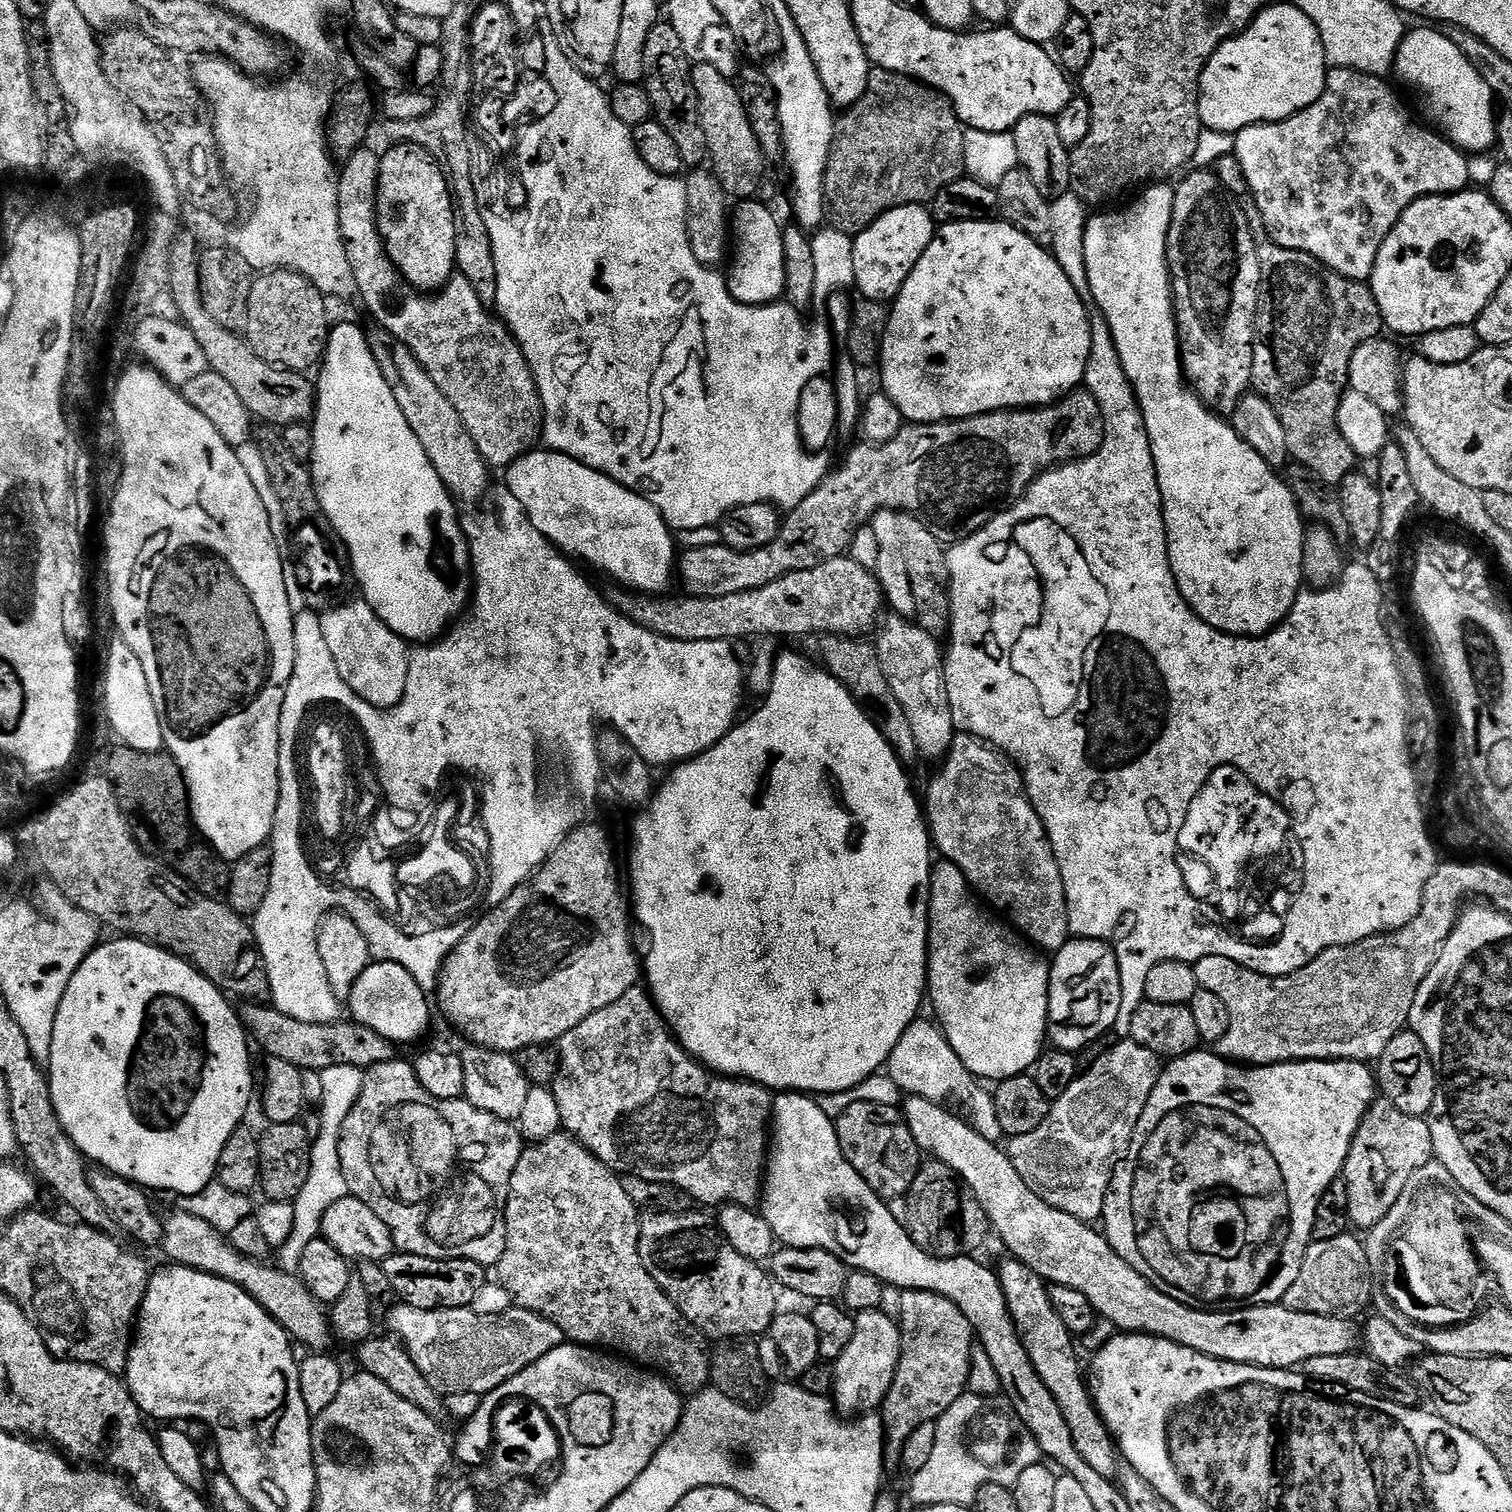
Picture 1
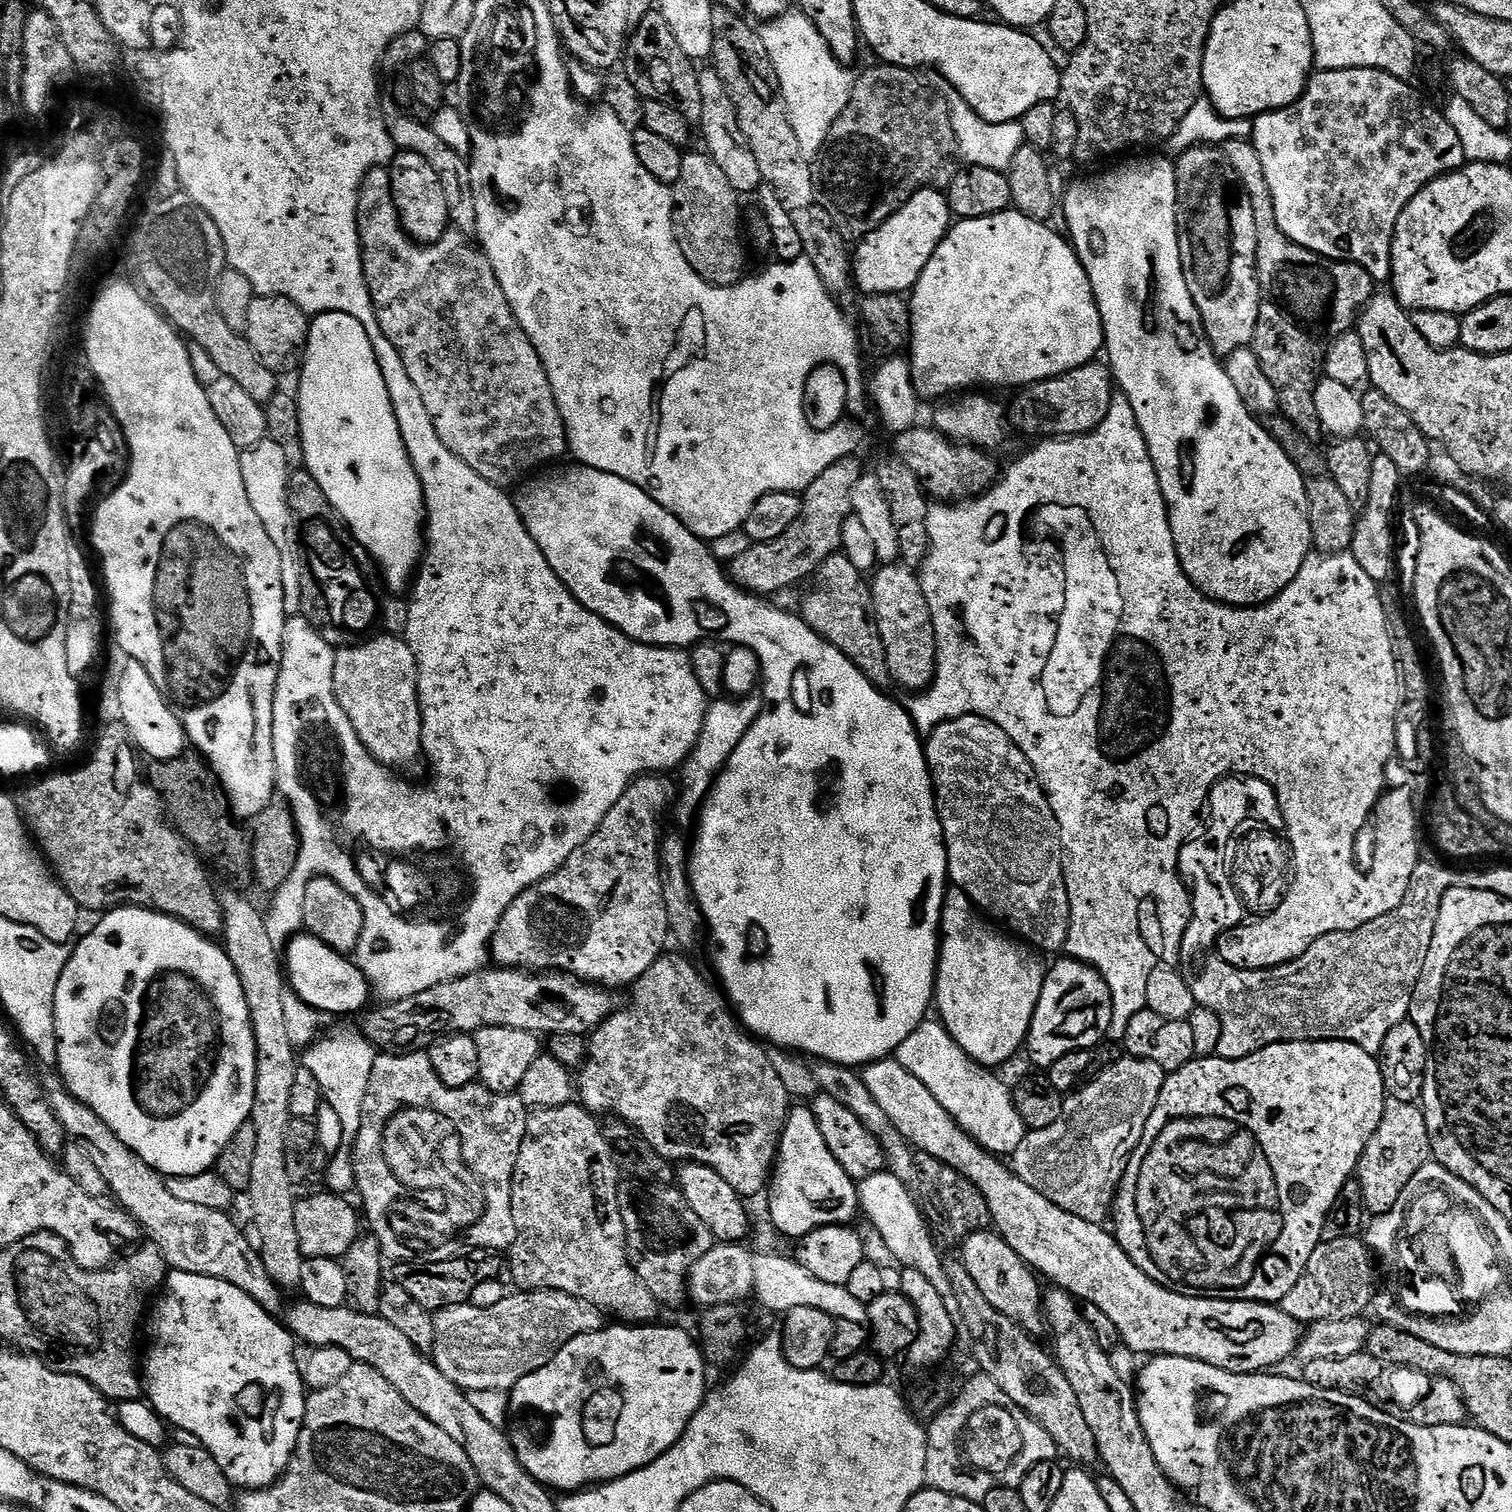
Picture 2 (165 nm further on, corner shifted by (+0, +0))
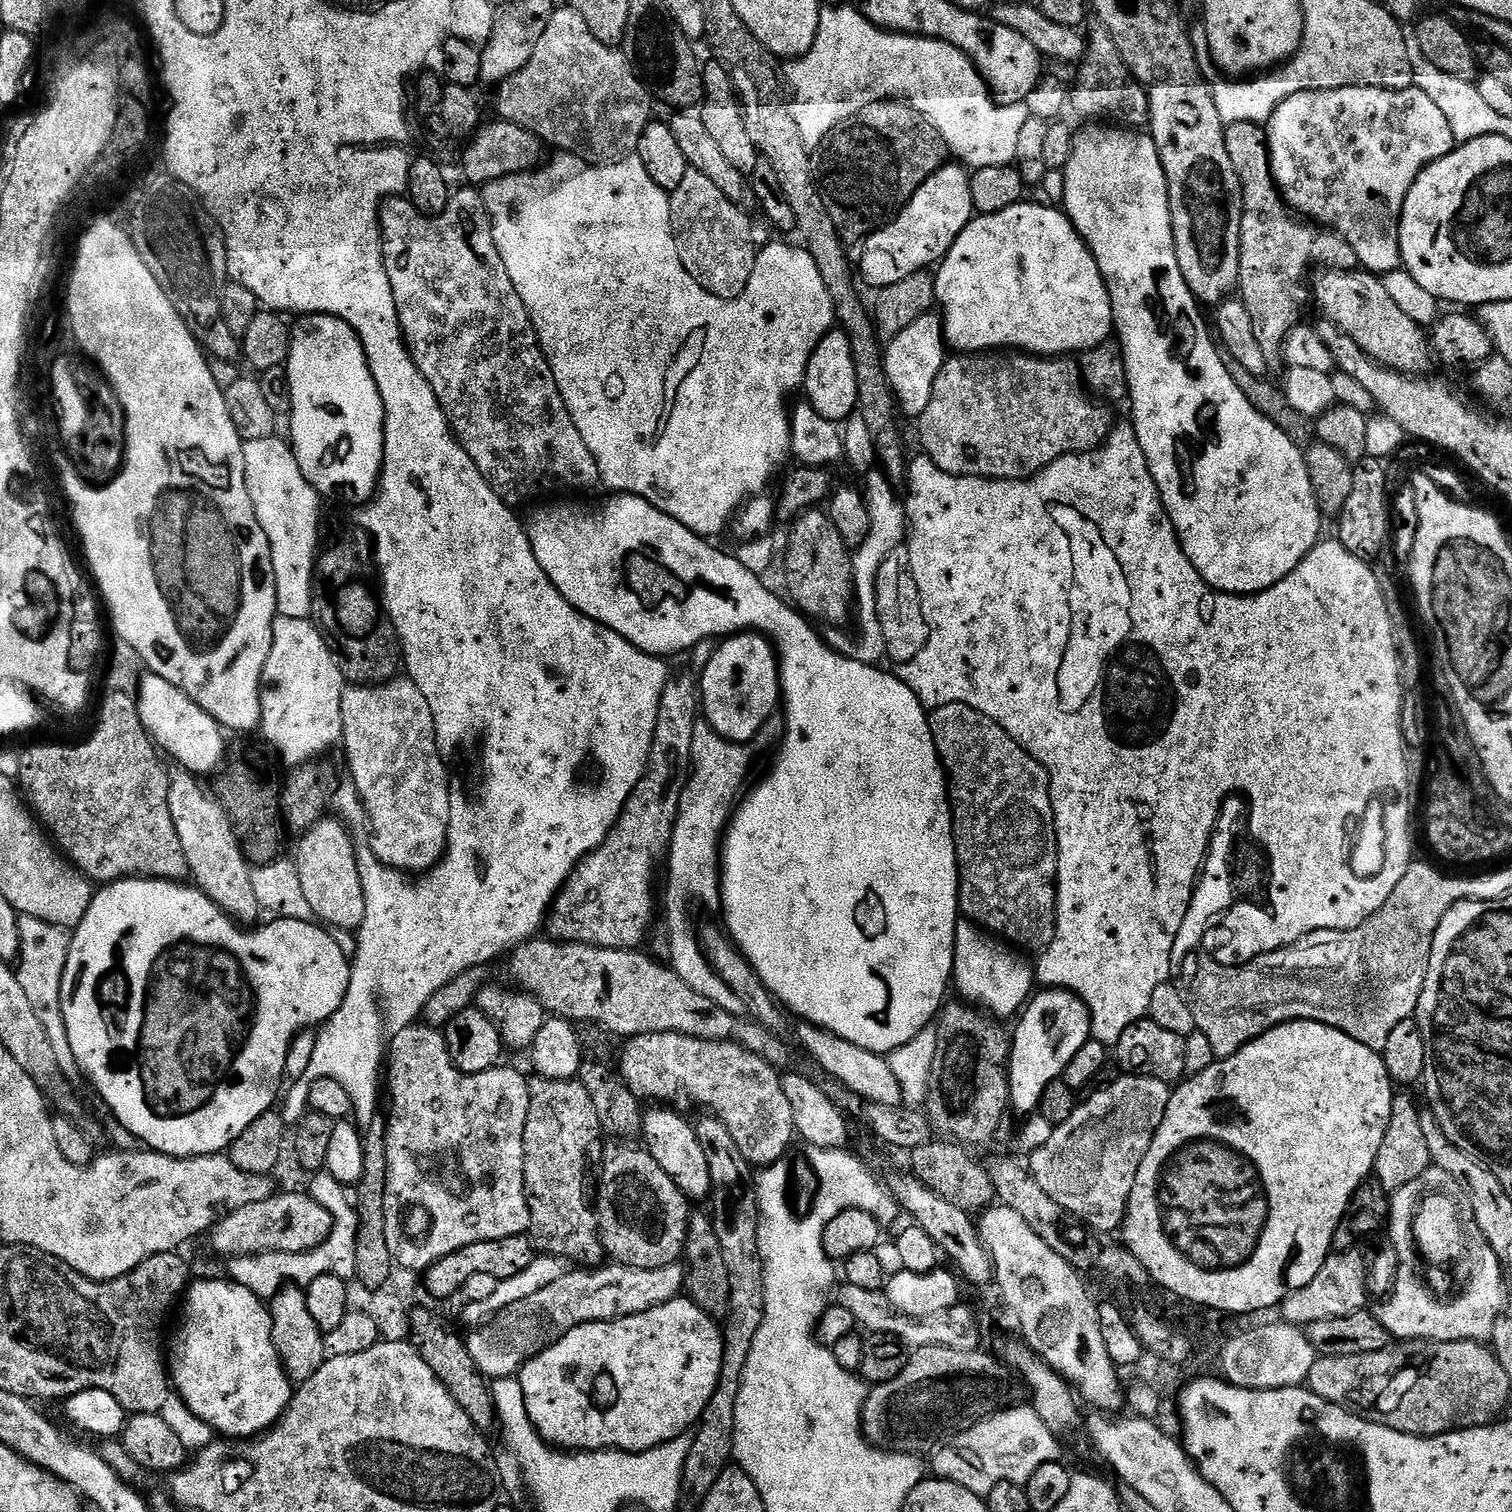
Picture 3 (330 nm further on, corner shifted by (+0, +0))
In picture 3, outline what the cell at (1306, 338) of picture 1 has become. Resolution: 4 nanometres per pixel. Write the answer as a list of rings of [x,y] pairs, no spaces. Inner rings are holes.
[[[1234,122],[1224,125],[1226,154],[1234,162],[1234,170],[1242,186],[1242,234],[1240,235],[1239,299],[1244,301],[1254,325],[1254,335],[1262,354],[1269,362],[1281,359],[1284,339],[1290,330],[1305,319],[1304,307],[1310,304],[1310,292],[1304,289],[1304,279],[1315,264],[1334,272],[1355,272],[1360,268],[1354,246],[1334,231],[1297,218],[1284,202],[1276,179],[1272,176],[1268,134],[1254,122]]]

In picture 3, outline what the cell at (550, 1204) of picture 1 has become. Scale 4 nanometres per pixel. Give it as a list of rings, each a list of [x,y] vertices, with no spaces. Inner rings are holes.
[[[537,1075],[529,1079],[528,1093],[530,1110],[526,1114],[524,1131],[524,1189],[532,1215],[531,1239],[541,1253],[562,1256],[569,1262],[577,1260],[580,1266],[599,1265],[606,1253],[600,1244],[600,1217],[594,1201],[598,1195],[598,1165],[606,1148],[600,1145],[602,1129],[598,1110],[594,1110],[594,1098],[590,1098],[588,1087],[579,1079],[551,1080]]]

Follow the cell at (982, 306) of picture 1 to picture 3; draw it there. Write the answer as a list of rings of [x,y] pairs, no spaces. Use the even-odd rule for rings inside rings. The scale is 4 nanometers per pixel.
[[[1039,202],[1040,204],[1028,203],[1015,204],[998,214],[977,215],[962,230],[962,234],[958,234],[954,246],[950,246],[950,250],[935,269],[936,304],[942,313],[944,339],[949,349],[960,354],[988,354],[993,350],[1015,350],[1045,358],[1064,358],[1069,354],[1089,352],[1094,346],[1098,346],[1103,340],[1107,340],[1113,335],[1112,293],[1108,291],[1106,282],[1102,278],[1102,270],[1098,268],[1094,254],[1088,249],[1086,242],[1070,222],[1067,212],[1044,202]]]

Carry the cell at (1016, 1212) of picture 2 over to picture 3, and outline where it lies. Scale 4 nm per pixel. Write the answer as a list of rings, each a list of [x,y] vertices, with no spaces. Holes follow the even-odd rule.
[[[803,1022],[795,1025],[794,1036],[808,1050],[809,1056],[816,1062],[815,1067],[825,1076],[833,1076],[850,1090],[870,1102],[878,1102],[882,1106],[901,1106],[905,1103],[904,1094],[890,1070],[887,1059],[881,1053],[862,1050],[862,1046],[854,1046],[854,1042],[846,1042],[846,1038],[838,1038],[833,1032]]]

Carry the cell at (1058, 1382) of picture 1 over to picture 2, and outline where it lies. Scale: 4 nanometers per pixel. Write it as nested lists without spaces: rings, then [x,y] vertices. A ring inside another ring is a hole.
[[[994,1230],[975,1232],[962,1242],[960,1261],[974,1279],[978,1290],[985,1295],[986,1302],[1004,1314],[1028,1335],[1039,1336],[1045,1333],[1046,1325],[1043,1316],[1043,1291],[1039,1277],[1014,1253],[1009,1244]]]

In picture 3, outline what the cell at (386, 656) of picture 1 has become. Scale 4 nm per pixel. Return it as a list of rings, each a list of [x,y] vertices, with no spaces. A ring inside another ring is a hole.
[[[397,678],[387,680],[384,684],[354,684],[345,687],[341,694],[341,726],[343,728],[342,749],[348,755],[348,768],[352,771],[351,783],[356,785],[356,792],[364,803],[364,814],[367,827],[372,827],[372,841],[370,847],[372,853],[388,868],[405,874],[423,874],[436,867],[444,859],[448,851],[448,827],[450,826],[450,794],[452,793],[452,781],[450,768],[436,741],[436,727],[434,726],[434,714],[430,710],[430,702],[426,702],[426,694],[418,690],[418,686],[411,678]]]

